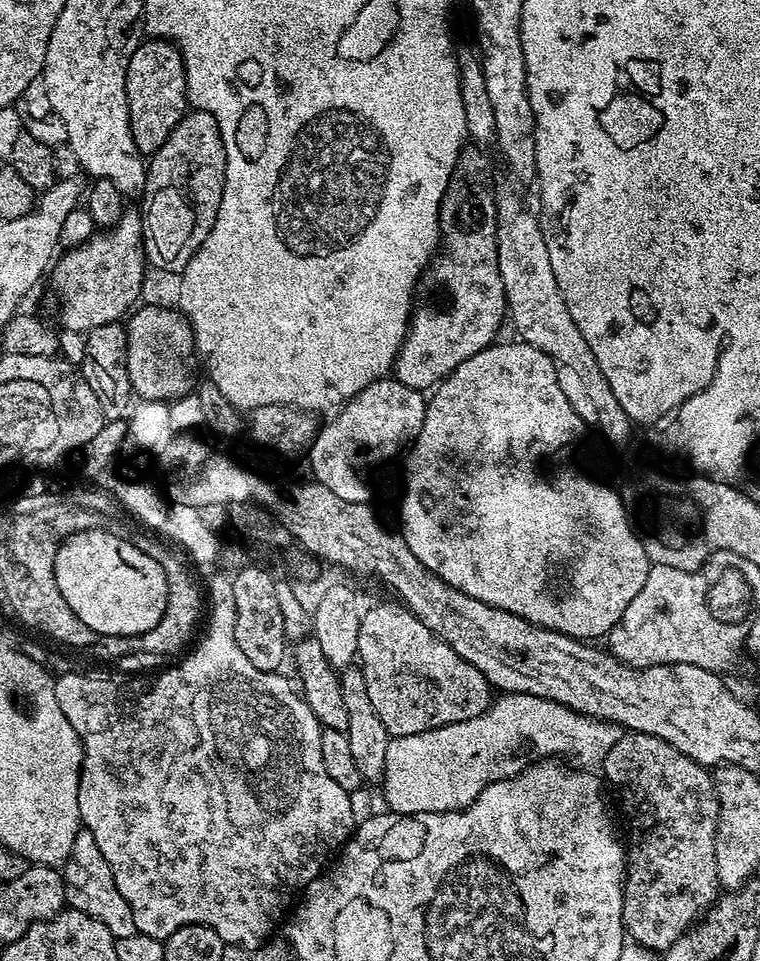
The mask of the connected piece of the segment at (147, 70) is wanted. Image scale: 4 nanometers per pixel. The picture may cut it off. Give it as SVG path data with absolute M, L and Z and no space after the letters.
M148 38L141 42L130 58L128 70L129 124L134 142L144 154L156 152L162 142L178 126L189 107L184 60L175 43L163 38Z

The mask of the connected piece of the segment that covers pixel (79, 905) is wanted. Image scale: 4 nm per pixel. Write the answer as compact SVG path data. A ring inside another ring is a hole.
M82 830L74 838L74 846L62 865L62 875L67 907L77 908L82 914L102 922L102 926L106 926L106 930L110 930L110 934L117 940L137 935L130 906L126 906L126 900L122 898L122 894L118 894L118 886L114 886L114 874L110 870L110 862L102 858L102 850L98 850L98 842L94 842L94 834Z

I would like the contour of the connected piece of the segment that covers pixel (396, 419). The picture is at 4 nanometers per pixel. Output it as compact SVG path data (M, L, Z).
M394 378L375 380L335 413L336 420L319 429L306 452L306 461L312 467L311 479L346 502L372 504L380 467L400 451L401 455L416 439L427 409L421 389L406 386Z

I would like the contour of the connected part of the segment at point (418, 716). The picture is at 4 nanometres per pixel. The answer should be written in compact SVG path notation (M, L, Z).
M376 604L372 609L365 611L360 617L360 629L358 630L358 665L365 674L366 689L369 695L371 705L377 711L382 720L382 725L386 728L392 738L397 736L409 736L410 734L422 734L426 730L435 728L445 728L447 724L454 722L466 722L470 718L478 718L488 709L489 704L494 699L494 689L492 685L486 682L486 678L470 662L466 662L446 642L442 642L439 636L433 634L432 629L428 628L422 620L419 620L415 612L408 611L407 607L396 604Z

